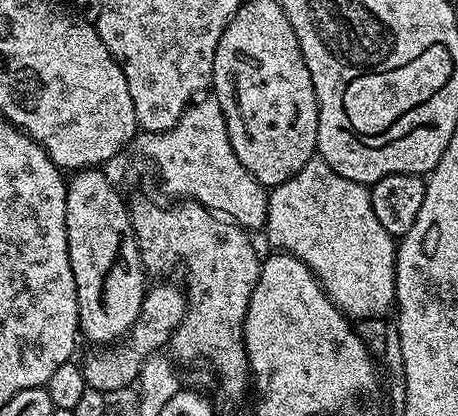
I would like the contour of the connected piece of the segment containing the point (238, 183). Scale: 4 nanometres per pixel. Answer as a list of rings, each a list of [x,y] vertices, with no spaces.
[[[203,95],[192,101],[169,131],[136,132],[129,146],[130,153],[132,158],[122,158],[124,167],[135,168],[139,173],[155,172],[164,195],[171,197],[167,199],[196,201],[248,231],[266,226],[268,190],[237,159],[233,143],[229,143],[225,115],[214,95]]]

